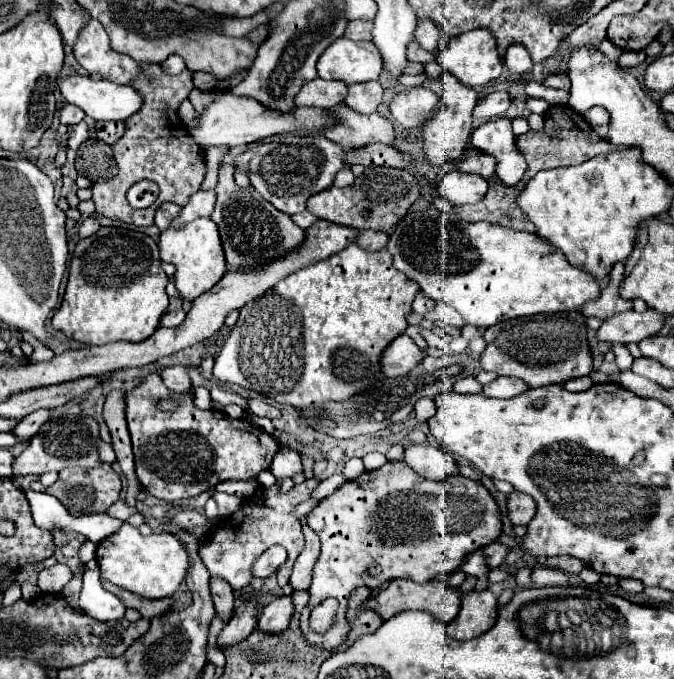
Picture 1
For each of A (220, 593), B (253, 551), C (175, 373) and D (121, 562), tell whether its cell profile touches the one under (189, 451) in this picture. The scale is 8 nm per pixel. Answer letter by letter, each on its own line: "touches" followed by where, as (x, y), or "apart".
A: apart
B: touches (273, 457)
C: touches (167, 387)
D: apart

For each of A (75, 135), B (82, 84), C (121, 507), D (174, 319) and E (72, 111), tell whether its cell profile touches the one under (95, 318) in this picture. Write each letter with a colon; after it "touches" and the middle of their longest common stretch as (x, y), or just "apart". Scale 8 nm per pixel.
A: apart
B: apart
C: apart
D: touches (161, 317)
E: apart

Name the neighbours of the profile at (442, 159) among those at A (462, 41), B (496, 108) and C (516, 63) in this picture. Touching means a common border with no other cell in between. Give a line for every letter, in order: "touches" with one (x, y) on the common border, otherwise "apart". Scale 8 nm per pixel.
A: touches (460, 80)
B: touches (472, 110)
C: apart

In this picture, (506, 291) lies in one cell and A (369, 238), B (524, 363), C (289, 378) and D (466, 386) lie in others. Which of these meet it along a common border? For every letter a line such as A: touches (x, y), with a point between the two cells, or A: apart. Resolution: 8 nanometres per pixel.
A: touches (388, 240)
B: touches (531, 314)
C: touches (401, 271)
D: apart

